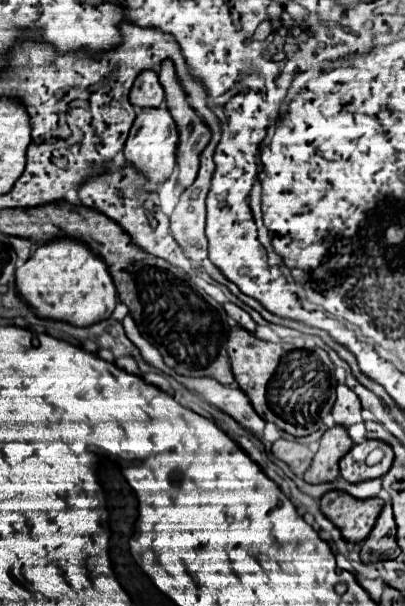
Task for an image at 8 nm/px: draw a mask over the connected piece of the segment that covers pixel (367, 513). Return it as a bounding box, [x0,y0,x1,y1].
[320,491,384,543]

